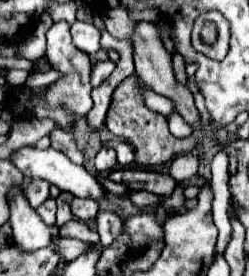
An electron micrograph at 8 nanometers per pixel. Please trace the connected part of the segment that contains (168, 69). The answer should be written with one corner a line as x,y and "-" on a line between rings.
145,21
137,23
137,27
135,27
133,35
131,35
131,45
133,45
133,61
135,61
135,69
137,69
135,73
137,73
139,81
143,81
157,95
163,95
163,97
171,99
173,107
185,119
185,123
189,123
191,127
197,127
199,125
199,111
195,109
193,95
185,85
181,85
177,81
173,71
173,63
171,63
171,53
165,49
157,27
153,23
145,23

